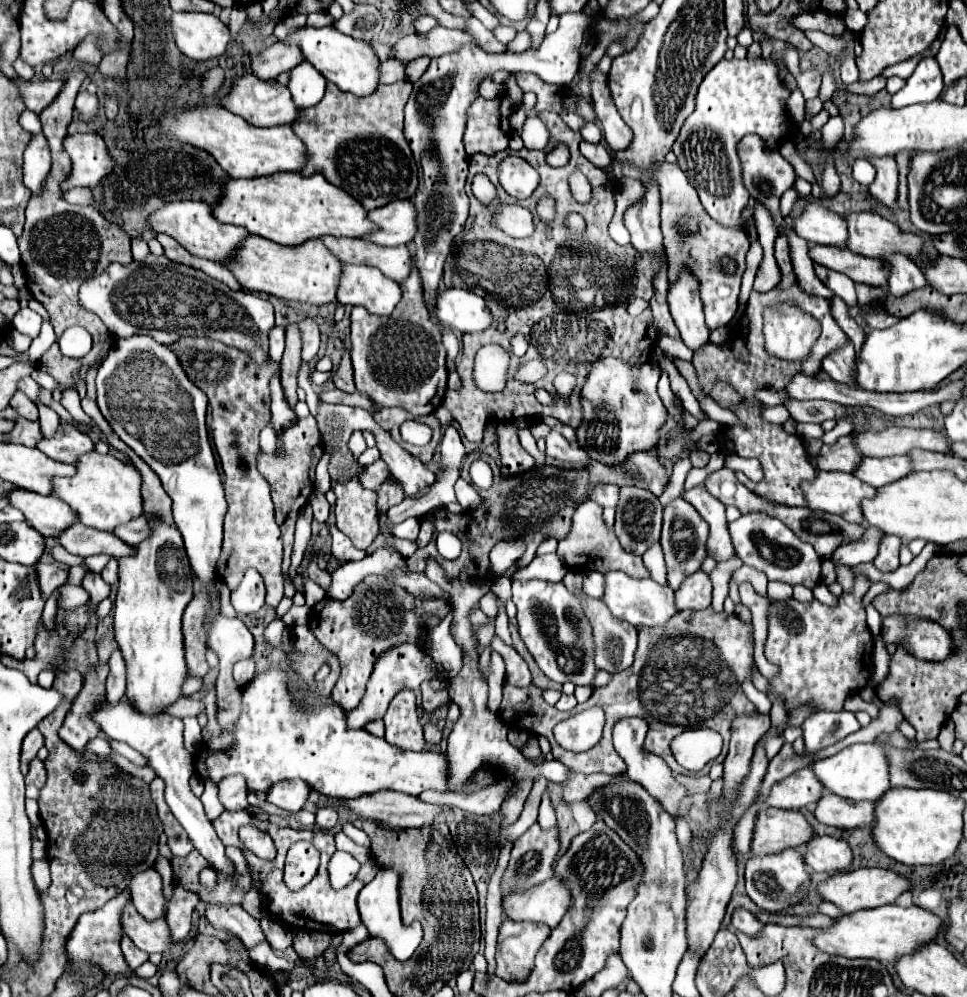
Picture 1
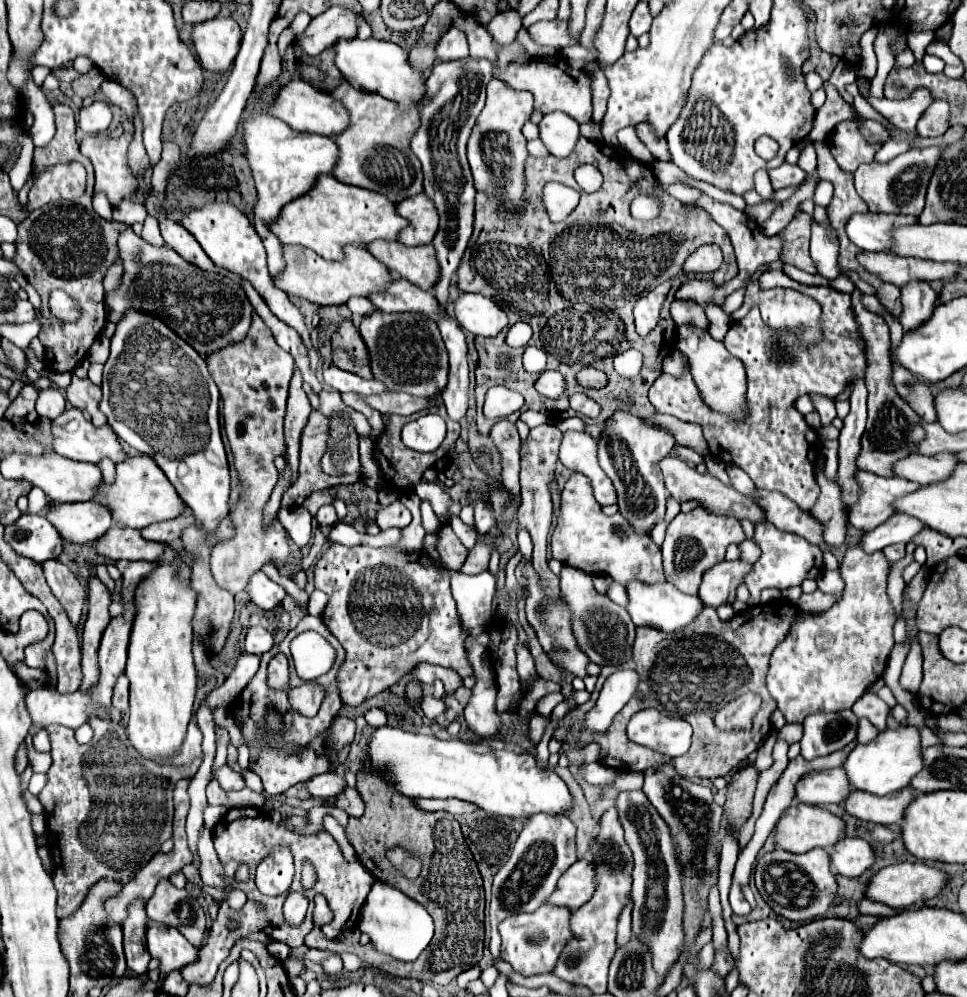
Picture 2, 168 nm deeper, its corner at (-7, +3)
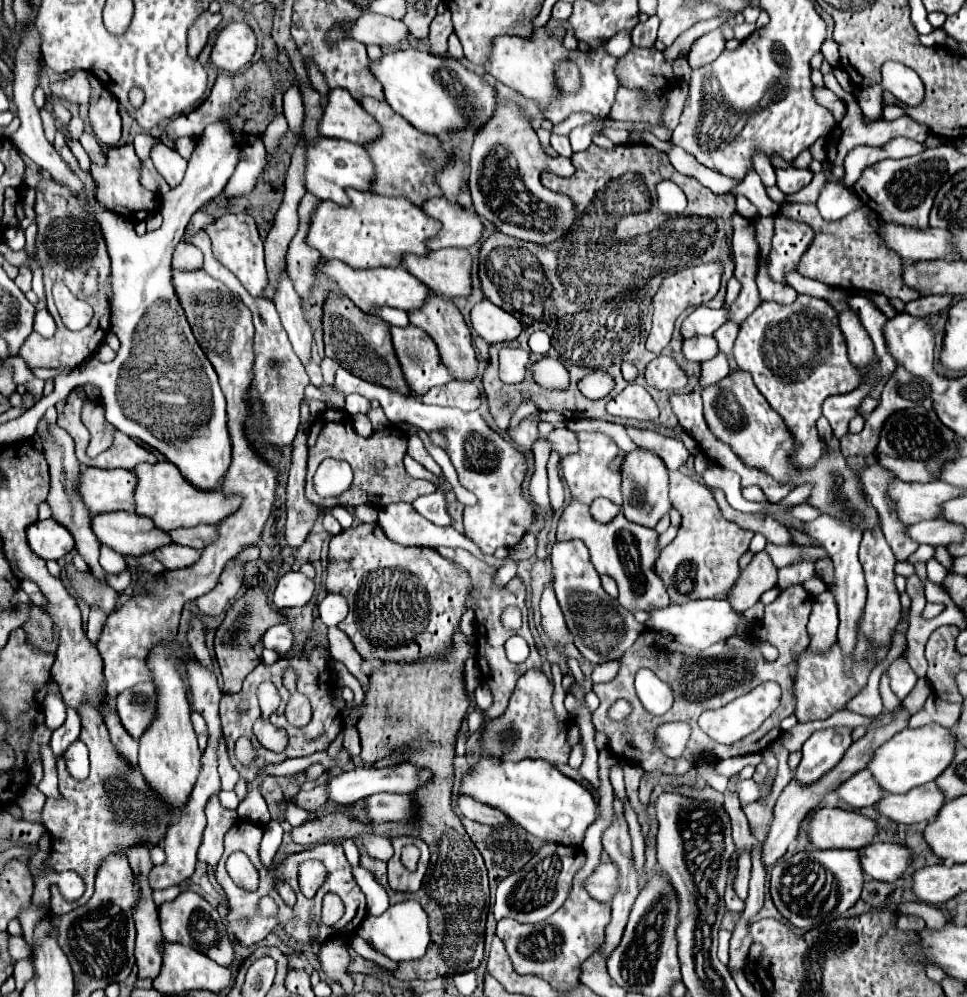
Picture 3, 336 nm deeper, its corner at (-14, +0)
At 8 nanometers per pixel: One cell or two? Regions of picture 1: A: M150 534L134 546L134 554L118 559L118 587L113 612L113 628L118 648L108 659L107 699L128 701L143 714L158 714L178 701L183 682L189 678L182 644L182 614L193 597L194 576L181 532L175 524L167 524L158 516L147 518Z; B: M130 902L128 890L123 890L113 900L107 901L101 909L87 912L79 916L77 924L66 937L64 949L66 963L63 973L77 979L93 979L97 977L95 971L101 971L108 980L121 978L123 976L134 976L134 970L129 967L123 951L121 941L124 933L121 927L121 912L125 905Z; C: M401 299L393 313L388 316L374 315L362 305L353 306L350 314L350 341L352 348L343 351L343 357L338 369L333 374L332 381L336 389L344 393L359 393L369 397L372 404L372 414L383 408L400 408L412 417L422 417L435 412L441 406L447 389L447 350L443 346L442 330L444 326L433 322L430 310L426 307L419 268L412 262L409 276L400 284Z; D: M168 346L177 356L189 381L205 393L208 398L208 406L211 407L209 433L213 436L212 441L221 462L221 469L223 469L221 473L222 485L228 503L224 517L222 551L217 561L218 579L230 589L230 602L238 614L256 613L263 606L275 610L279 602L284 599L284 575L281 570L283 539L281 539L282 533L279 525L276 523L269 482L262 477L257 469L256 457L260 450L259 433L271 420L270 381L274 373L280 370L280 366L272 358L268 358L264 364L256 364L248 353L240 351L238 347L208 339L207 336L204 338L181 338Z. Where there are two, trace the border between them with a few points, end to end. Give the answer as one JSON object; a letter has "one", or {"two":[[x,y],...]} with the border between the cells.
{"A":{"two":[[118,647],[124,659],[126,672],[125,699]]},"B":"one","C":{"two":[[349,350],[353,370],[356,389]]},"D":{"two":[[230,591],[238,585],[243,574],[252,567],[260,574],[265,588],[264,605]]}}

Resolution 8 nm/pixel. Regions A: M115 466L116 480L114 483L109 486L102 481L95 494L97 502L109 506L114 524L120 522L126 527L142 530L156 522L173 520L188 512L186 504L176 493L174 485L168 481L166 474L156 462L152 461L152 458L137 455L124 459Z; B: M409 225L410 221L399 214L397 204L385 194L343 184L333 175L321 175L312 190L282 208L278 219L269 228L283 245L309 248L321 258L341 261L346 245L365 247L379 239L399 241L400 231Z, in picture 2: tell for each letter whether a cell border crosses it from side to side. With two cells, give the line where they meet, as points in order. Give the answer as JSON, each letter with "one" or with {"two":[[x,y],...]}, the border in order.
{"A":"one","B":"one"}

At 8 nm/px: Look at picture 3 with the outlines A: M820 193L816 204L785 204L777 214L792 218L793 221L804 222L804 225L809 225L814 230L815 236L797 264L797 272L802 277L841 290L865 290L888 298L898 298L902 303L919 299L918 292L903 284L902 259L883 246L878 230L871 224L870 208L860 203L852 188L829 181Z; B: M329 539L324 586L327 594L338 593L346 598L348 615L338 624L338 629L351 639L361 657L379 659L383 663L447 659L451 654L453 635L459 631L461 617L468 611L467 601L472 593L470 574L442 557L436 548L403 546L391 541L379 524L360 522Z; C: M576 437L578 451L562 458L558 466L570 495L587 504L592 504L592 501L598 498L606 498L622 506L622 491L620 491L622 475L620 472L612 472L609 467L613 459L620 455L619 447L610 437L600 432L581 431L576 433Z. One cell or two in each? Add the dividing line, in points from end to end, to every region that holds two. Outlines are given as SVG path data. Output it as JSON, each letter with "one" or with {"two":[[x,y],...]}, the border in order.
{"A":{"two":[[816,204],[815,206],[820,216],[826,221],[839,220],[860,204]]},"B":"one","C":"one"}

